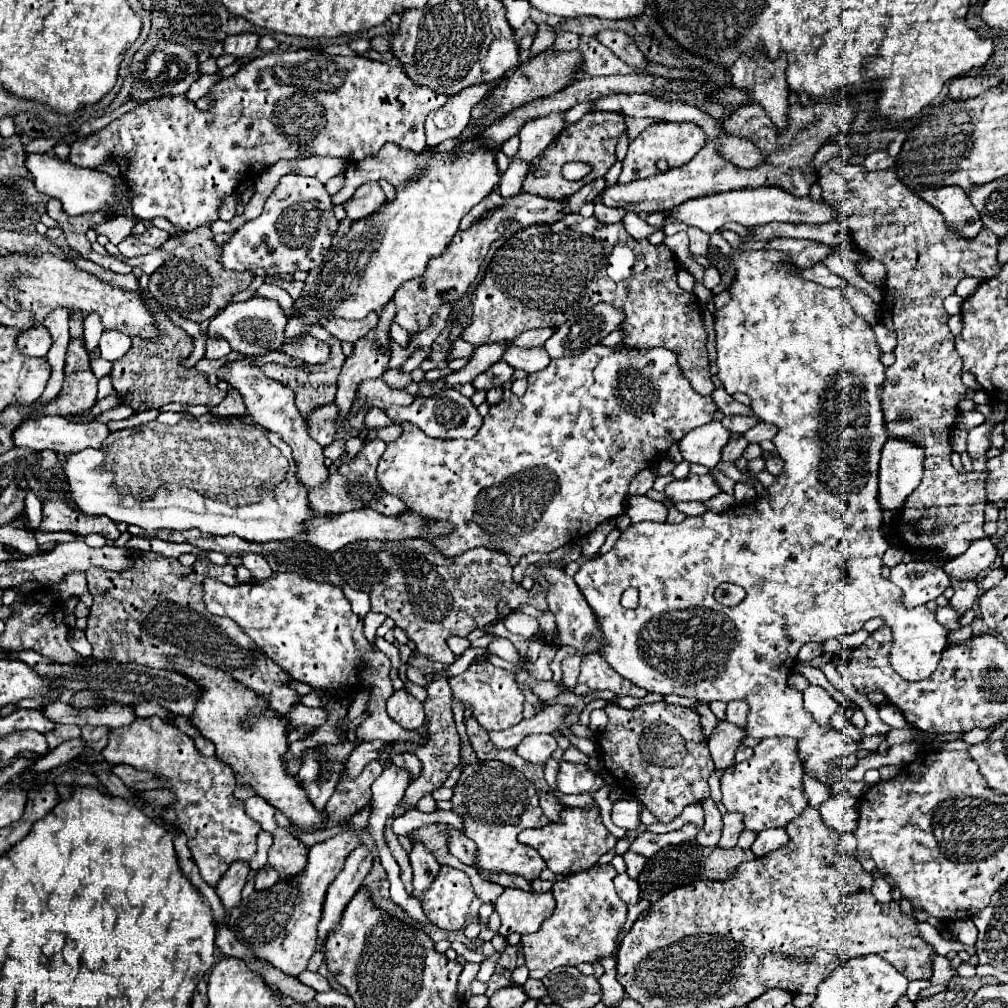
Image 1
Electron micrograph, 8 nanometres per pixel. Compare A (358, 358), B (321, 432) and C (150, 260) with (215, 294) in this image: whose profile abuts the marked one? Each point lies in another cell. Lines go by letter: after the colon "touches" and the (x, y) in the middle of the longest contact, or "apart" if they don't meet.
A: apart
B: apart
C: touches (166, 261)

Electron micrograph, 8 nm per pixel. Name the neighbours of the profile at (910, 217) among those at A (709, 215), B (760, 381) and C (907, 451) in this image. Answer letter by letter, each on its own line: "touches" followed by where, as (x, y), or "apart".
A: touches (832, 206)
B: touches (881, 405)
C: touches (923, 464)

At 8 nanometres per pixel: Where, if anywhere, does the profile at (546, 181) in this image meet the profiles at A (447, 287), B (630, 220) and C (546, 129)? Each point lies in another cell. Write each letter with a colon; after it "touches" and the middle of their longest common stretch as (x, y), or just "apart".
A: touches (541, 195)
B: apart
C: touches (544, 149)

